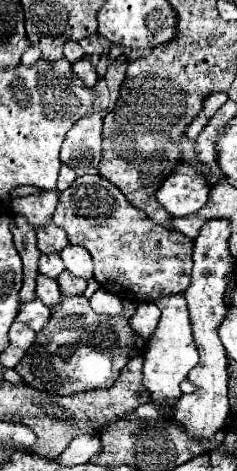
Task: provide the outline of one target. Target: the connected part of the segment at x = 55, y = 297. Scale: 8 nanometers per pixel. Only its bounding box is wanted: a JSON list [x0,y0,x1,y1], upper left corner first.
[37,275,61,309]

